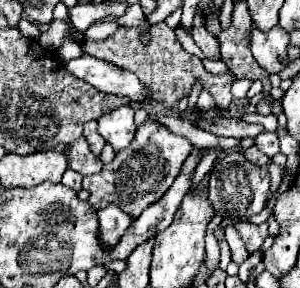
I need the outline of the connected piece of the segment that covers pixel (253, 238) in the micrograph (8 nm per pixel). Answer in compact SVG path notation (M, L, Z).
M238 221L238 223L234 223L234 227L240 233L246 249L250 253L256 251L256 249L260 249L262 243L264 243L264 239L268 237L268 223L254 225L254 223L242 223L242 221Z

